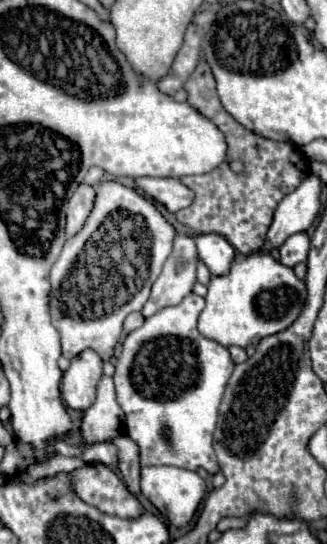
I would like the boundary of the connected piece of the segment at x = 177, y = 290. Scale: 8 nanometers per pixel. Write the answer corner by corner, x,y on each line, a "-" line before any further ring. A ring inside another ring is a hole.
180,234
174,238
174,250
164,262
162,274
152,286
152,294
142,308
142,316
154,316
162,308
176,306
192,292
196,282
196,244
194,238

